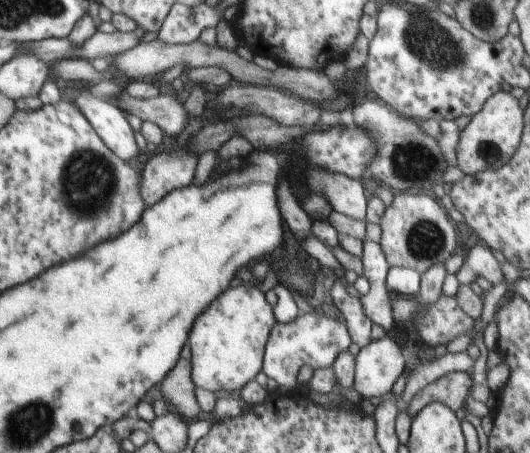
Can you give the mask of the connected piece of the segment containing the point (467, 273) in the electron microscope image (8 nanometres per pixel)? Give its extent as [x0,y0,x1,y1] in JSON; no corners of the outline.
[455,246,505,286]

